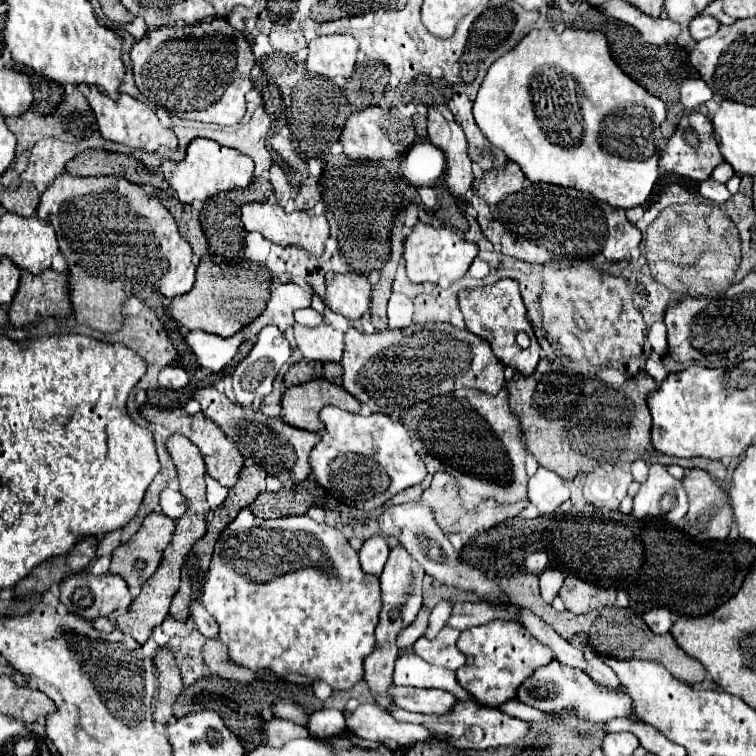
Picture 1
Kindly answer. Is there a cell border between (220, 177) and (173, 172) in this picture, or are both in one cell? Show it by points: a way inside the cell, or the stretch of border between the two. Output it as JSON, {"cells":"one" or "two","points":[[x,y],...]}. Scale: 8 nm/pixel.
{"cells":"one","points":[[197,179]]}

